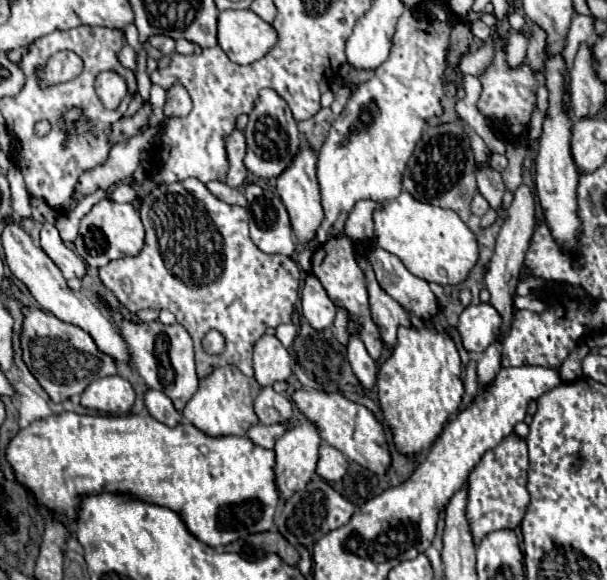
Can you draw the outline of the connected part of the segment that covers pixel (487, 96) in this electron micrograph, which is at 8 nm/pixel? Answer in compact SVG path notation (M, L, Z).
M499 49L495 53L495 61L491 63L491 67L487 69L487 73L483 77L479 77L483 91L479 97L479 111L485 117L493 117L493 119L501 119L505 121L505 135L511 139L519 139L521 133L525 129L529 129L529 119L531 119L531 111L535 107L535 91L539 85L543 85L543 73L533 75L531 69L527 67L515 67L515 69L507 69L505 63L505 51Z

